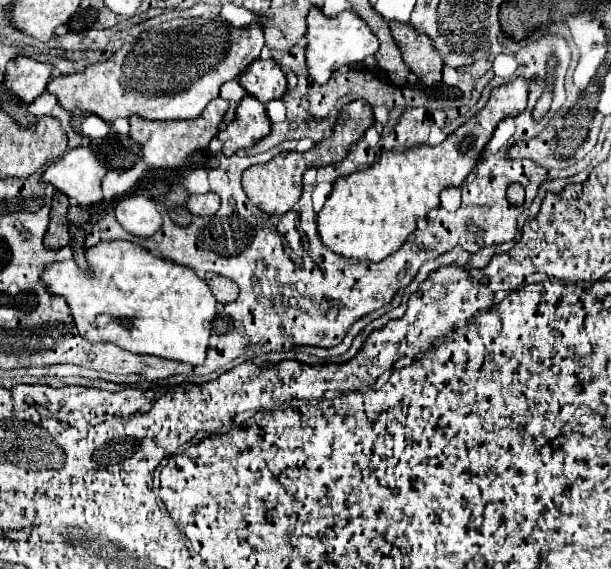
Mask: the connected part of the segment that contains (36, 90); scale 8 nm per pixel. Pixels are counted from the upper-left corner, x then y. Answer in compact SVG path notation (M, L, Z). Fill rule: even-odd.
M21 55L7 63L3 85L9 91L13 91L23 103L31 103L45 91L51 69L53 69L53 65L49 65L49 63L37 63L29 57Z

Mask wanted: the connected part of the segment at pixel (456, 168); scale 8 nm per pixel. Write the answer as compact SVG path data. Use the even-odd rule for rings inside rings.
M515 79L491 91L487 105L441 145L417 145L403 153L383 153L381 159L359 173L337 179L325 207L317 215L321 241L333 251L349 259L381 261L397 251L405 239L417 229L417 219L439 207L439 193L447 187L459 187L477 165L481 151L489 143L499 121L517 117L527 107L525 79Z

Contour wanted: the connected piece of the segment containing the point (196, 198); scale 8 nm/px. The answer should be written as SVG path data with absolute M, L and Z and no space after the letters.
M205 193L205 195L191 195L187 209L197 217L209 217L219 211L219 199L217 193Z

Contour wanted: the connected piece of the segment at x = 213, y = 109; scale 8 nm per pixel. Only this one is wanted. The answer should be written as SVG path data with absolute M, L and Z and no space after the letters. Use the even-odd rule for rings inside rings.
M221 97L213 99L213 103L209 103L209 107L205 107L205 111L197 117L197 119L185 119L185 121L147 121L141 119L137 115L133 115L131 121L131 139L135 139L141 145L141 153L143 153L143 161L149 167L157 167L157 169L179 169L187 163L187 159L199 151L199 149L207 149L209 141L219 133L219 127L223 123L223 115L227 111L229 103Z

